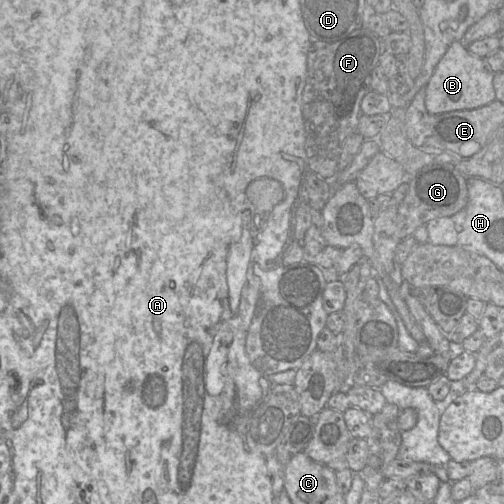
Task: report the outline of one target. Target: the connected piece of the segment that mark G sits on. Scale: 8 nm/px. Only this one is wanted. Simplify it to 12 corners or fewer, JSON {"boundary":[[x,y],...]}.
{"boundary":[[450,164],[408,176],[400,204],[374,219],[373,245],[397,286],[398,244],[461,211],[466,178]]}

